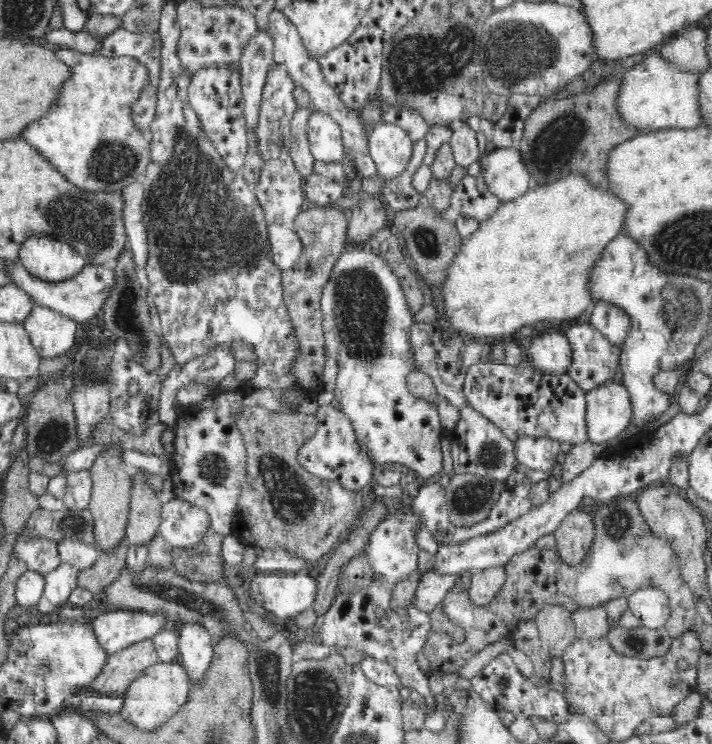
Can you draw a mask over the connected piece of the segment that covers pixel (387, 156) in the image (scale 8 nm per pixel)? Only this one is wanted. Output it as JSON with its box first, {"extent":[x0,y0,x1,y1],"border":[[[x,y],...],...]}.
{"extent":[371,122,413,180],"border":[[[377,122],[371,137],[371,154],[382,180],[395,180],[410,165],[413,139],[400,126]]]}

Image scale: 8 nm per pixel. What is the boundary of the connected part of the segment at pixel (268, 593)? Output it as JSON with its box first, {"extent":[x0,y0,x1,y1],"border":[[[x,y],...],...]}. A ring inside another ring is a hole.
{"extent":[251,572,318,619],"border":[[[260,572],[251,582],[253,600],[281,619],[313,608],[318,584],[305,572]]]}

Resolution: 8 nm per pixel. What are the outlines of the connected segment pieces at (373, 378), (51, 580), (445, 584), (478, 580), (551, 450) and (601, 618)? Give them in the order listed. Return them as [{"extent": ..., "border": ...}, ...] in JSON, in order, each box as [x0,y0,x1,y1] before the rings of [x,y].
[{"extent":[322,250,444,479],"border":[[[346,250],[335,265],[330,281],[326,284],[324,292],[322,292],[322,328],[325,336],[325,345],[328,356],[334,358],[338,364],[337,385],[335,386],[335,396],[340,401],[341,411],[344,412],[350,420],[354,421],[358,435],[362,439],[362,443],[376,455],[378,465],[385,463],[402,463],[408,468],[412,468],[418,472],[420,479],[436,478],[442,473],[442,448],[440,447],[440,440],[444,435],[444,430],[441,419],[439,418],[439,410],[423,398],[412,394],[407,387],[407,376],[414,371],[418,371],[418,359],[416,359],[416,351],[414,351],[414,343],[412,343],[412,326],[413,316],[410,313],[404,291],[400,287],[400,282],[396,274],[391,270],[392,266],[386,262],[381,256],[378,256],[372,250]]]},{"extent":[38,565,80,614],"border":[[[70,565],[56,567],[45,573],[45,590],[40,602],[38,602],[38,610],[48,614],[66,606],[67,596],[79,586],[80,572],[80,568]]]},{"extent":[415,571,463,612],"border":[[[431,571],[424,573],[415,595],[418,597],[419,606],[427,612],[432,612],[437,604],[446,599],[446,594],[456,588],[460,578],[463,578],[461,573],[450,574],[450,576],[438,576],[431,574]]]},{"extent":[468,567,503,609],"border":[[[494,567],[471,574],[468,598],[474,607],[483,609],[494,600],[503,585],[502,567]]]},{"extent":[513,437,559,472],"border":[[[524,437],[513,442],[515,460],[540,472],[554,468],[559,451],[559,441],[546,437]]]},{"extent":[571,607,610,641],"border":[[[595,607],[592,610],[578,610],[571,614],[577,631],[577,639],[594,641],[605,639],[610,630],[604,608]]]}]

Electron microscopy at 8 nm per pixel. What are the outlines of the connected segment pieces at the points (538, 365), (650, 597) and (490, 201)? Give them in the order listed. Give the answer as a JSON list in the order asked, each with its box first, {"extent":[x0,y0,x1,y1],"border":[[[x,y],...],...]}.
[{"extent":[527,332,572,376],"border":[[[563,332],[534,337],[528,348],[527,362],[541,372],[558,376],[567,374],[572,362],[568,337]]]},{"extent":[624,587,670,629],"border":[[[642,587],[624,598],[628,611],[646,629],[660,629],[670,614],[669,599],[658,588]]]},{"extent":[451,174,502,223],"border":[[[466,174],[456,189],[451,207],[459,215],[478,219],[481,223],[494,215],[502,204],[483,177]]]}]

